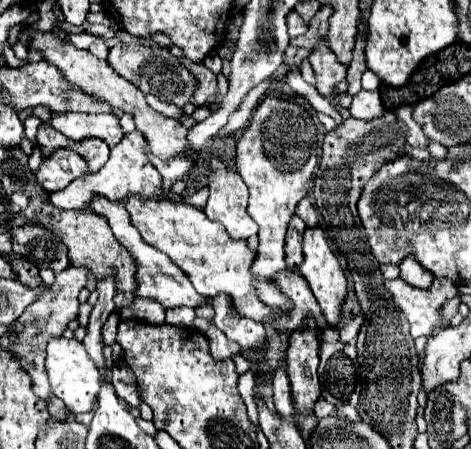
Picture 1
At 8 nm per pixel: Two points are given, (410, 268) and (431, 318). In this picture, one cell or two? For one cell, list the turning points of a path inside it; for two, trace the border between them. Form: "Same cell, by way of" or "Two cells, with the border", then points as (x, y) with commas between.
Two cells, with the border (400, 277), (403, 279), (403, 282), (406, 282), (409, 286), (414, 286), (415, 288), (420, 288), (423, 290), (431, 289), (434, 278)

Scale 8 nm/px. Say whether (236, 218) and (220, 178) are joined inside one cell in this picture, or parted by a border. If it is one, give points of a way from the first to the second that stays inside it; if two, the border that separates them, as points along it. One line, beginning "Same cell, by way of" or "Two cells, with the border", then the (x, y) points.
Same cell, by way of (227, 212)

